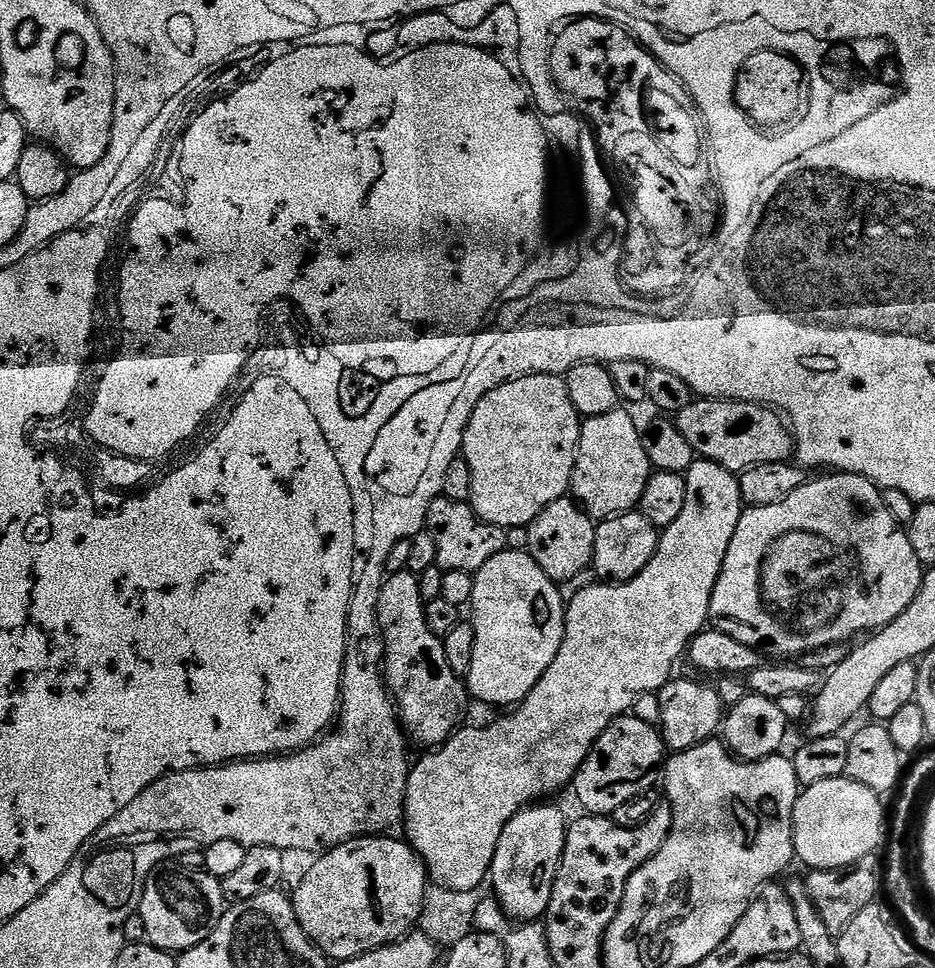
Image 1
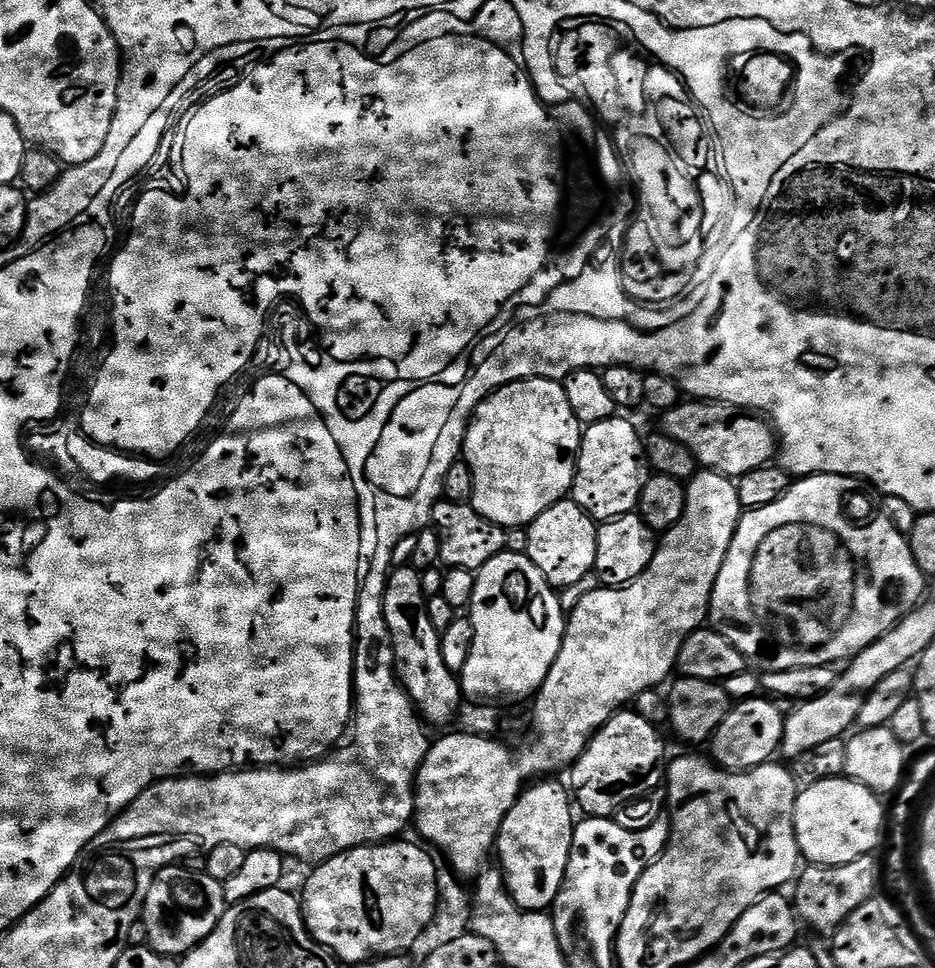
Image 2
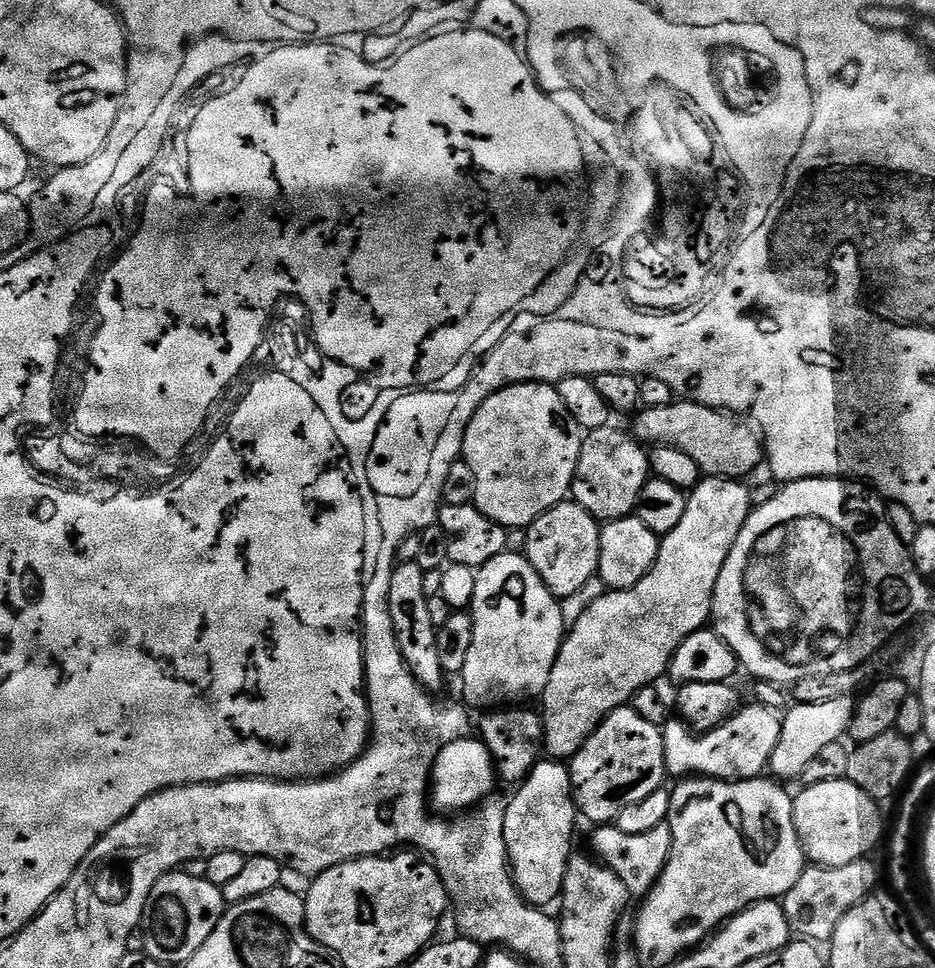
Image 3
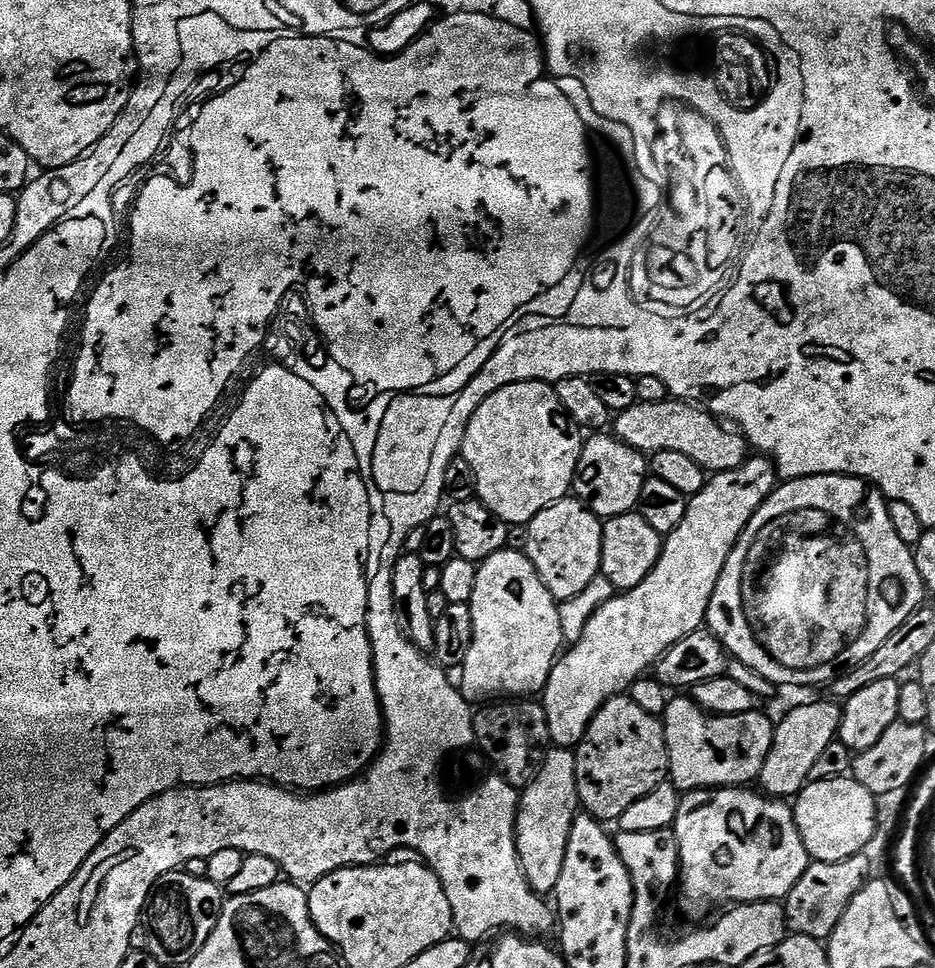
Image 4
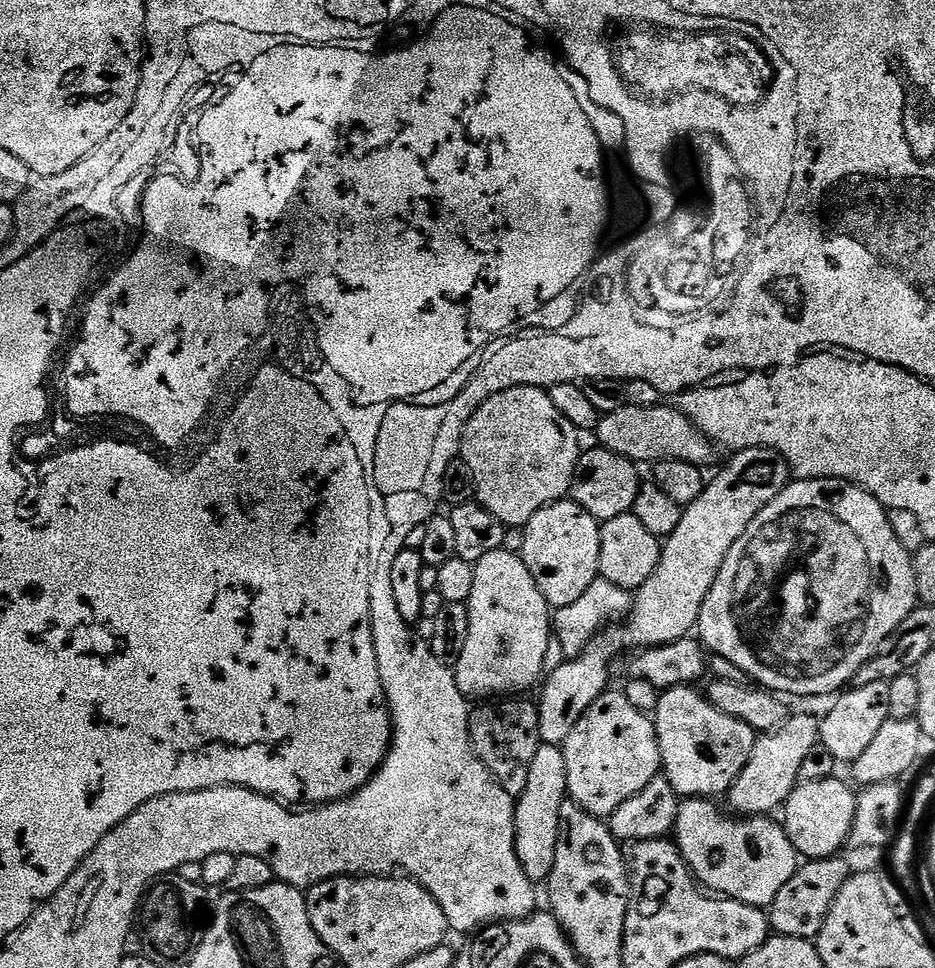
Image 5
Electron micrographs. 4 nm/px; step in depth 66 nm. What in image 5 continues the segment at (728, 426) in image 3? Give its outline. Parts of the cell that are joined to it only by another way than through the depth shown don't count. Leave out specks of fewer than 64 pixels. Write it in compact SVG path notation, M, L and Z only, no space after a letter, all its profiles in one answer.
M663 403L655 404L654 406L628 404L613 412L603 413L600 417L600 424L594 433L595 439L600 439L597 440L599 447L610 450L619 456L625 456L628 460L640 466L643 466L643 464L652 466L658 460L681 460L682 462L707 466L712 460L713 441L709 440L708 436L696 427L696 423L688 416L685 416L679 408L675 406L664 407Z

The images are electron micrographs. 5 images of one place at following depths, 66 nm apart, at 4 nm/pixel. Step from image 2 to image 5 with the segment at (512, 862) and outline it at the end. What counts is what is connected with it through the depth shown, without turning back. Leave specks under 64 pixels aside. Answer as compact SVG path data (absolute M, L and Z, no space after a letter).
M541 743L534 762L530 762L530 778L526 790L516 800L516 853L526 878L533 882L547 881L554 870L556 847L560 837L560 815L562 806L569 799L566 758L563 747Z

